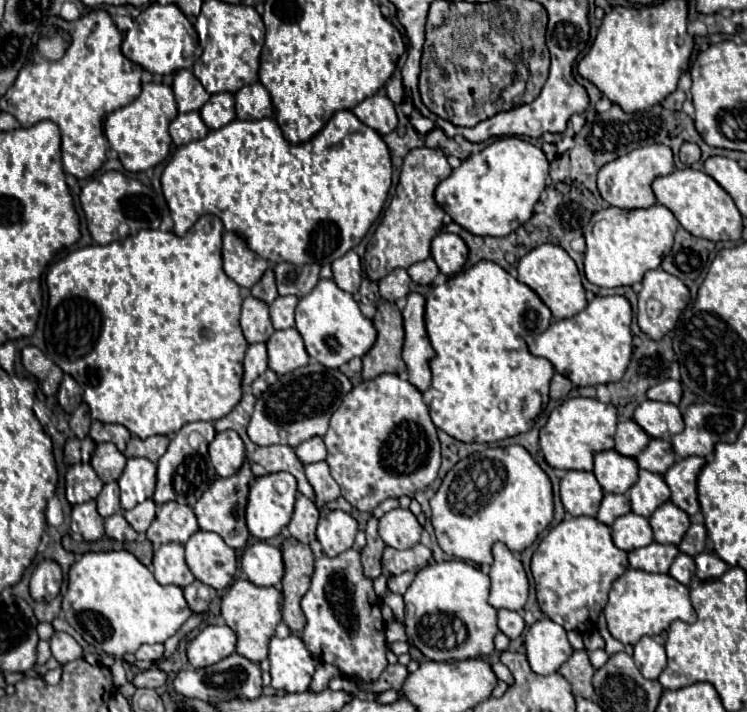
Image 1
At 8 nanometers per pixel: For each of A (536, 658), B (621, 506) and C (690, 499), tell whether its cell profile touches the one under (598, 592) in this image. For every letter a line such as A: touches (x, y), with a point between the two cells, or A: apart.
A: touches (556, 622)
B: touches (601, 522)
C: apart

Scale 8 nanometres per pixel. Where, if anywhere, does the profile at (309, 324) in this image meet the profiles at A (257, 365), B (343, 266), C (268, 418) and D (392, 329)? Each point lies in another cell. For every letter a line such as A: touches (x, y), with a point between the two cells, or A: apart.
A: apart
B: touches (342, 288)
C: touches (325, 367)
D: touches (375, 340)

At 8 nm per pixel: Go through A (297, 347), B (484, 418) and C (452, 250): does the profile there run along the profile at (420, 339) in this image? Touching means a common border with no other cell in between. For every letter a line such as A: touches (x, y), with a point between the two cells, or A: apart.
A: apart
B: touches (429, 339)
C: apart

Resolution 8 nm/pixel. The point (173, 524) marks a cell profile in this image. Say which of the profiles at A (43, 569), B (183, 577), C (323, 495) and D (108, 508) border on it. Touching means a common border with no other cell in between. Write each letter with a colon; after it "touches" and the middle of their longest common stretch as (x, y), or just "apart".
A: apart
B: touches (169, 542)
C: apart
D: apart

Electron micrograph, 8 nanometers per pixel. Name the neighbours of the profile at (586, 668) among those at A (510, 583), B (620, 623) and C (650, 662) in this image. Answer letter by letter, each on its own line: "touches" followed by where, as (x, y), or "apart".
A: apart
B: apart
C: apart

